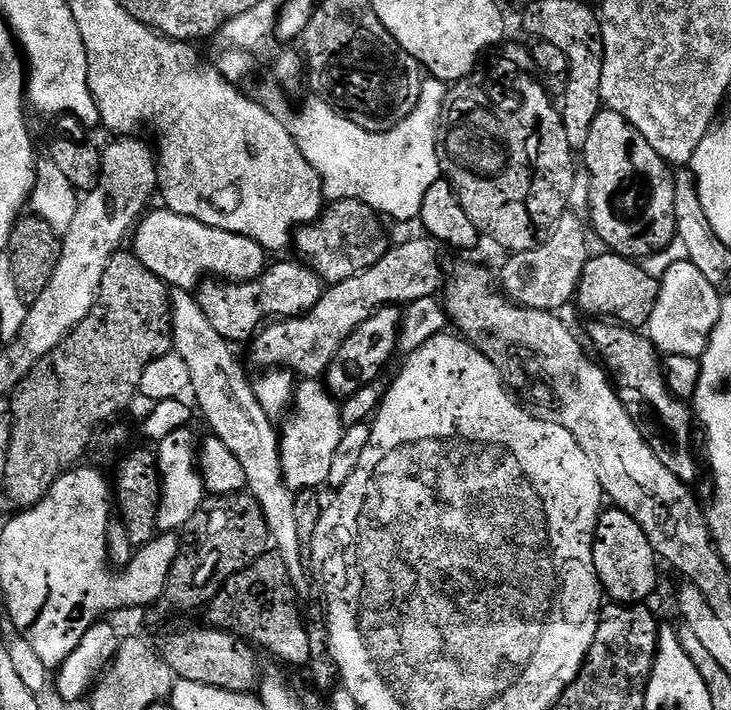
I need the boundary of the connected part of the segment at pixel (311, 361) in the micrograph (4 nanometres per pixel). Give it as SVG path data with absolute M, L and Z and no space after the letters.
M423 239L389 247L388 253L374 262L374 266L354 274L354 278L331 285L304 315L277 318L265 324L250 341L253 362L260 370L283 368L300 378L323 377L334 354L338 354L338 346L378 309L407 306L416 299L435 297L445 283L446 272L440 269L441 249L437 241Z

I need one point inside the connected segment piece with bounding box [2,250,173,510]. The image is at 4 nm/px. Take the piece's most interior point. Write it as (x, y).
(57, 407)

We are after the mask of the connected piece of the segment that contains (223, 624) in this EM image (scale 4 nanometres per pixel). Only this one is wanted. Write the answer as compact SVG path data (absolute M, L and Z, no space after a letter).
M269 550L262 554L246 570L231 576L216 597L206 606L207 623L214 628L220 628L223 632L232 632L235 636L251 642L257 649L269 652L277 656L284 664L307 665L310 658L310 638L308 637L308 625L305 617L300 617L300 612L291 604L293 593L290 591L290 581L286 562L281 558L279 552Z

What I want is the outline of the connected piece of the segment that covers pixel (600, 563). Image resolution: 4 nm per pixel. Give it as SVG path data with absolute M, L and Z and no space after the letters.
M617 508L605 509L595 530L594 566L605 595L616 604L643 603L656 586L658 560L645 532L634 518Z

